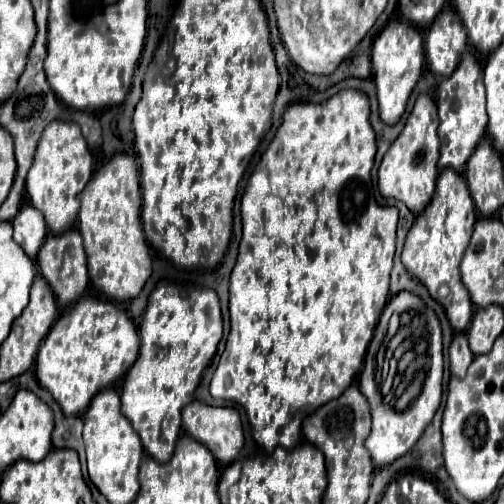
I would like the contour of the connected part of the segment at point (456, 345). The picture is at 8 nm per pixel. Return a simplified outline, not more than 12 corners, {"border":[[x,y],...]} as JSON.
{"border":[[466,334],[450,344],[450,372],[464,378],[472,362]]}

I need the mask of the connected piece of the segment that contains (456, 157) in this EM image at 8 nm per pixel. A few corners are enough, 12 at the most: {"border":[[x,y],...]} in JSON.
{"border":[[466,52],[438,86],[440,168],[462,172],[488,124]]}

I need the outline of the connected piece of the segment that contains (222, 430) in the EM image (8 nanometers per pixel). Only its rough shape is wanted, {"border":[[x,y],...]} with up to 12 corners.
{"border":[[194,400],[182,428],[230,466],[244,446],[234,408]]}

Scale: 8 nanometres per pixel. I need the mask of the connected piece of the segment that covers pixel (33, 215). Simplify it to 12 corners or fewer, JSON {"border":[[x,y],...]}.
{"border":[[26,204],[12,220],[14,240],[36,258],[48,234],[44,216]]}

